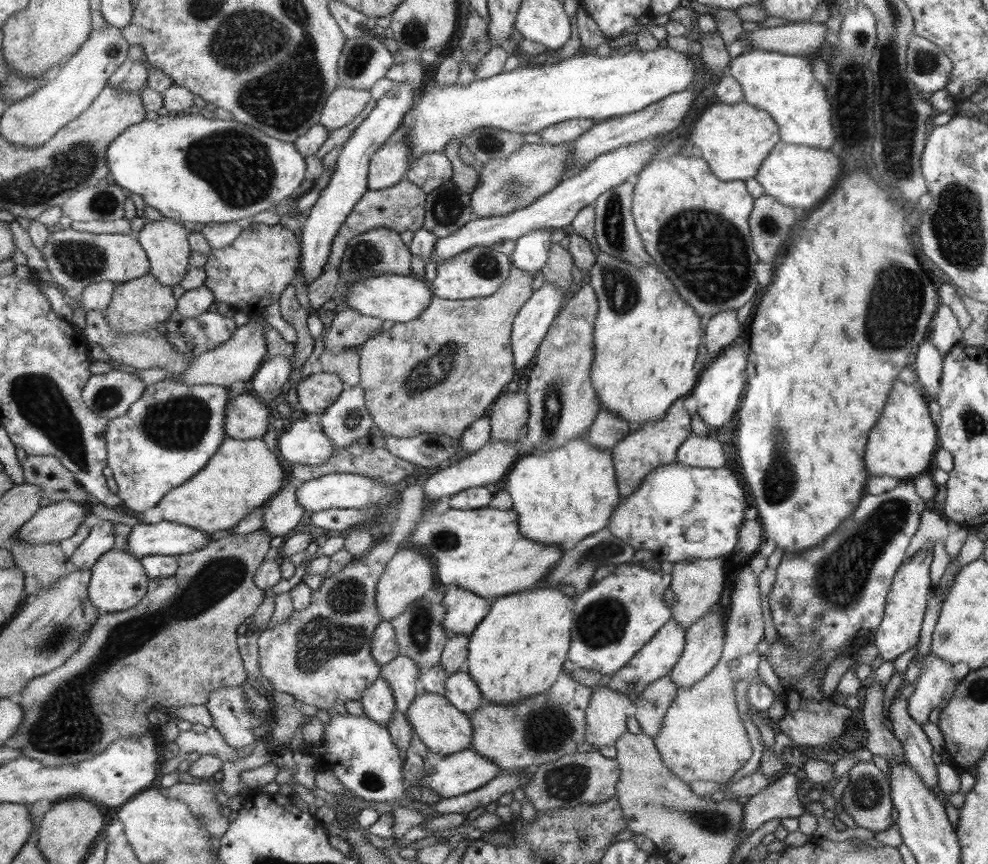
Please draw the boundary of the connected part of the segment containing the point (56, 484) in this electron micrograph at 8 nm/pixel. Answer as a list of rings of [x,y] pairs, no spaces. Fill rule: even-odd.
[[[28,454],[26,458],[21,460],[21,467],[24,473],[24,480],[28,484],[34,484],[41,488],[41,493],[43,497],[50,498],[51,502],[60,502],[64,500],[73,500],[74,502],[79,502],[79,504],[84,504],[88,510],[88,517],[91,521],[97,520],[111,520],[112,523],[123,523],[128,525],[130,528],[137,524],[142,523],[140,517],[136,518],[129,516],[125,513],[118,513],[116,510],[104,506],[101,502],[98,502],[92,495],[84,490],[76,477],[68,468],[66,468],[58,458],[52,455],[34,455]]]

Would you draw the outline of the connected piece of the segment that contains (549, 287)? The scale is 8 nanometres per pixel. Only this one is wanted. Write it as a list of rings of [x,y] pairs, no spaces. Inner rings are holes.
[[[544,282],[516,314],[511,330],[513,363],[521,369],[536,356],[538,345],[564,304],[564,297],[554,283]]]

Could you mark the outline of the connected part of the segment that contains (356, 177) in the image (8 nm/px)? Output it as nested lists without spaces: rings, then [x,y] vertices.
[[[406,81],[393,82],[393,87],[382,98],[377,100],[376,106],[368,114],[368,117],[354,130],[348,141],[343,144],[342,153],[336,162],[332,179],[328,186],[321,191],[320,196],[312,206],[302,231],[301,241],[301,265],[304,282],[310,286],[316,278],[320,278],[324,266],[327,265],[333,238],[338,234],[340,227],[360,201],[369,188],[368,162],[376,150],[392,136],[392,133],[401,126],[403,116],[410,110],[414,102],[415,90]]]

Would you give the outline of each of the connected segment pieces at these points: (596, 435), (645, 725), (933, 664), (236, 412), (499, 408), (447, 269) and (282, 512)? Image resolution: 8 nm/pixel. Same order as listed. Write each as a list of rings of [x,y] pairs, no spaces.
[[[602,407],[597,412],[596,418],[590,425],[584,439],[594,446],[611,450],[617,442],[636,429],[636,425],[630,424],[624,418],[620,418],[617,414],[612,414],[607,408]]]
[[[669,676],[659,678],[648,685],[642,694],[634,697],[636,713],[634,718],[639,722],[643,732],[656,738],[660,732],[664,715],[676,697],[678,687]]]
[[[933,653],[925,657],[924,667],[922,667],[920,676],[917,678],[916,683],[912,684],[914,693],[906,700],[909,715],[920,725],[929,721],[928,715],[932,712],[932,709],[942,707],[948,702],[946,689],[950,689],[952,681],[953,684],[956,684],[954,673],[952,673],[953,667],[950,663],[942,661],[940,657]]]
[[[253,395],[230,397],[225,412],[225,436],[240,440],[263,437],[272,414],[275,414],[273,406],[259,402]]]
[[[506,390],[488,408],[488,415],[491,440],[520,440],[529,418],[529,398],[526,393]]]
[[[473,246],[459,255],[442,261],[437,265],[437,276],[430,282],[433,296],[451,301],[467,298],[487,297],[495,294],[510,275],[512,262],[509,256],[492,247]]]
[[[289,479],[265,504],[261,530],[276,538],[276,536],[289,536],[300,529],[300,521],[306,508],[296,500],[296,489],[299,484],[298,480]]]

